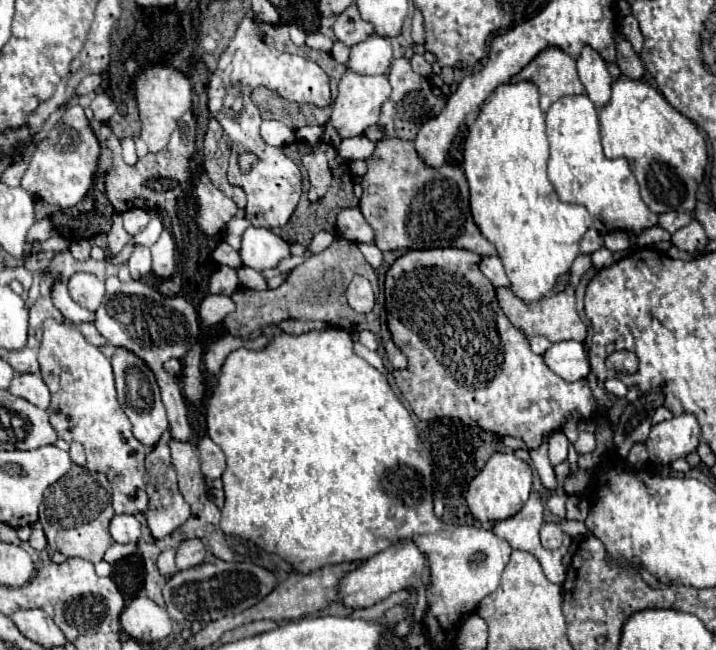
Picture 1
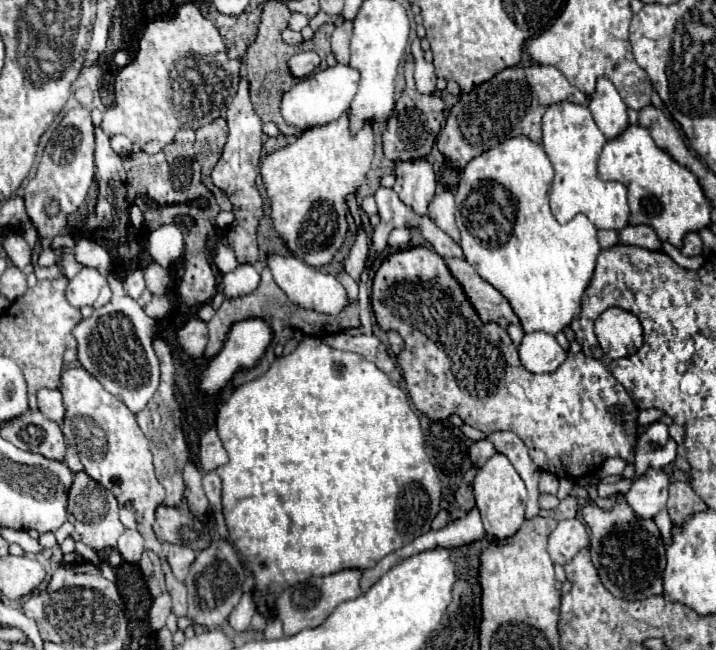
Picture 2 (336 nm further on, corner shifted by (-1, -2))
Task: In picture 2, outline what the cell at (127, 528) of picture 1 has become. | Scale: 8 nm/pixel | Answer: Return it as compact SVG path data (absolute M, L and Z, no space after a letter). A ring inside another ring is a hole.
M126 530L120 538L118 538L118 546L116 550L120 552L120 556L126 562L138 562L142 552L144 552L144 538L140 536L140 532L136 530Z

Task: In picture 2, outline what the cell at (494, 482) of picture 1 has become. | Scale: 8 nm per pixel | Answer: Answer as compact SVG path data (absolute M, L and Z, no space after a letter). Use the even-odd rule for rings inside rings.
M494 454L476 474L474 478L474 498L476 498L476 506L484 518L484 526L486 532L494 538L508 538L514 532L518 532L518 528L524 522L524 510L526 510L526 502L528 502L528 492L524 486L524 480L520 478L520 474L514 470L512 462L504 456L504 454Z

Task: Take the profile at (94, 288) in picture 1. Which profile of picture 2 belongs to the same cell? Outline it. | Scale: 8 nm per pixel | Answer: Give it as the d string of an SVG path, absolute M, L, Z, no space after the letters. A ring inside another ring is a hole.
M82 268L70 282L66 288L66 298L74 308L82 308L82 306L92 306L102 290L102 286L106 284L106 278L100 276L100 272L96 268Z

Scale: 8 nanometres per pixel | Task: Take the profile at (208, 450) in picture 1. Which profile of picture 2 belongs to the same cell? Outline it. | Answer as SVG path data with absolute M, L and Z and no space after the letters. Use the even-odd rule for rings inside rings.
M210 428L202 438L200 438L200 468L204 472L216 470L218 466L228 462L228 454L222 446L222 440L214 428Z

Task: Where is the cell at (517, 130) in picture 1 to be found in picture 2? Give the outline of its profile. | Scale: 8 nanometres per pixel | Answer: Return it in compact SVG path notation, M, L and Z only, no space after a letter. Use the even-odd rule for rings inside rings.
M524 136L510 138L498 148L480 154L462 170L462 180L456 190L456 224L460 228L460 246L466 262L508 298L524 332L544 330L556 336L570 328L582 310L582 294L592 280L600 244L596 240L596 226L586 216L566 224L556 222L548 206L552 178L554 168L542 144Z

